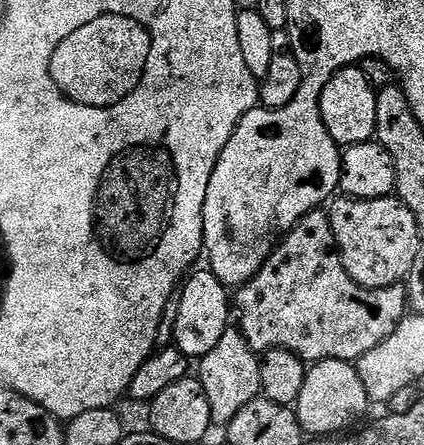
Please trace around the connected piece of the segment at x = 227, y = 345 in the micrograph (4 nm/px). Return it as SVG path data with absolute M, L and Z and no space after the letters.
M227 328L217 347L213 347L209 355L198 358L197 365L197 380L201 387L205 387L205 396L209 399L212 426L226 427L237 416L237 411L241 411L241 407L253 403L253 399L263 392L260 354L252 351L245 335L239 332L238 328Z

